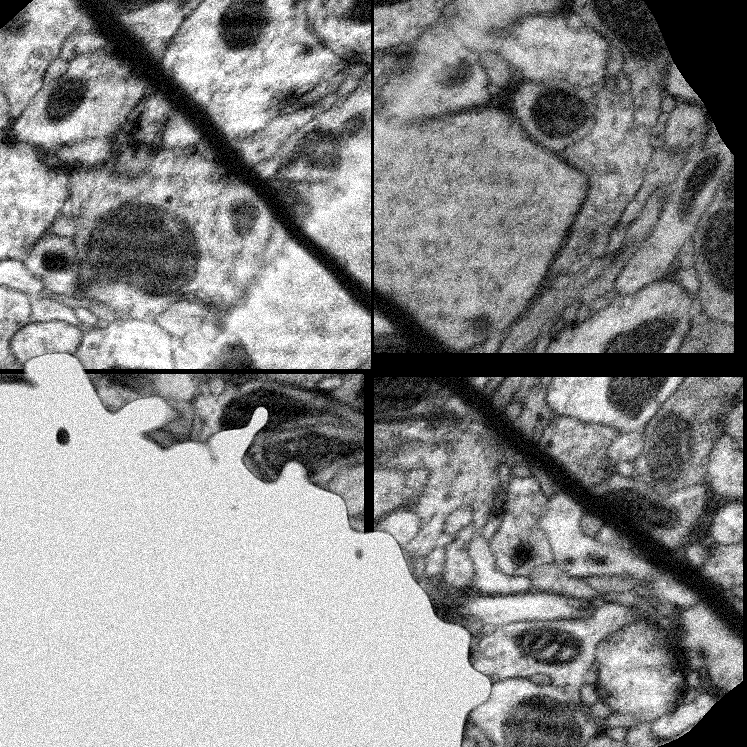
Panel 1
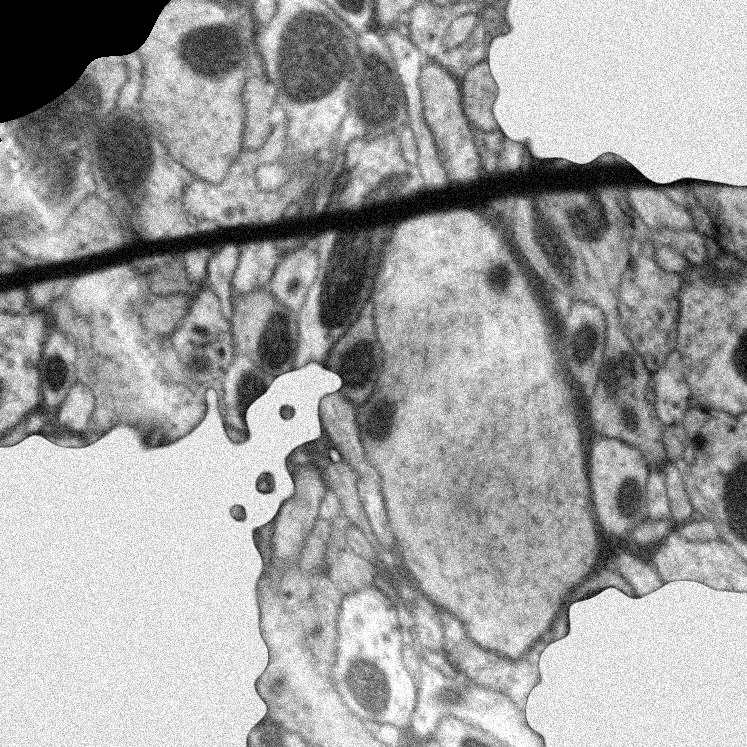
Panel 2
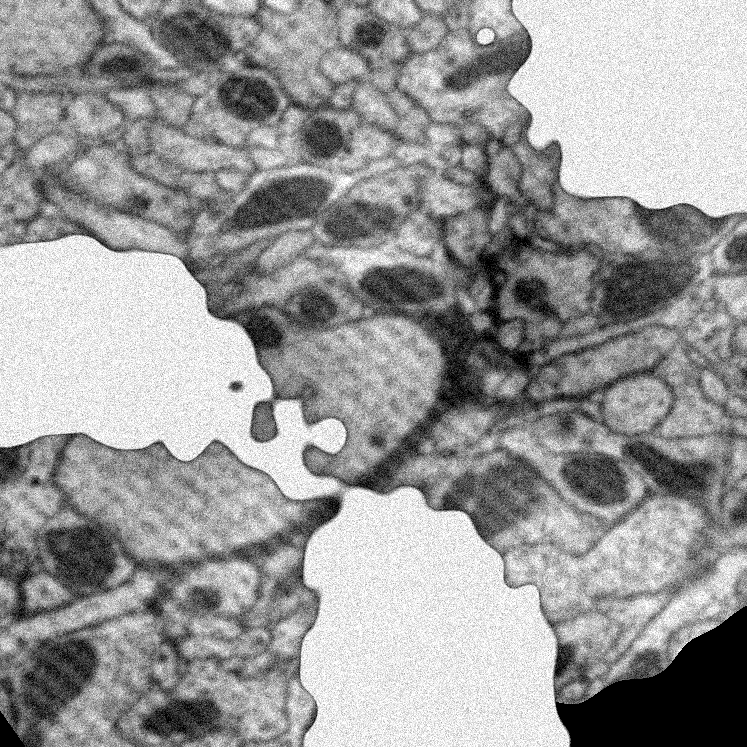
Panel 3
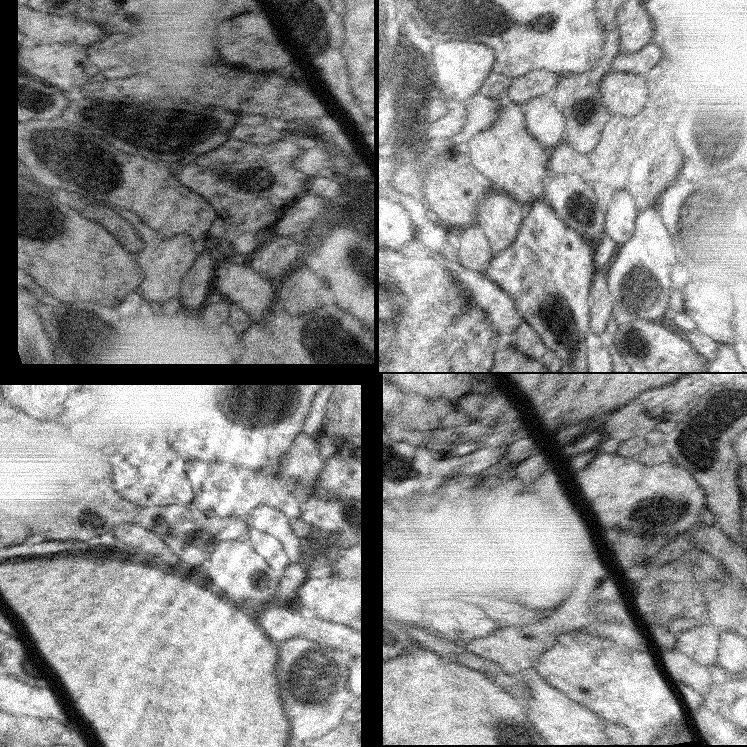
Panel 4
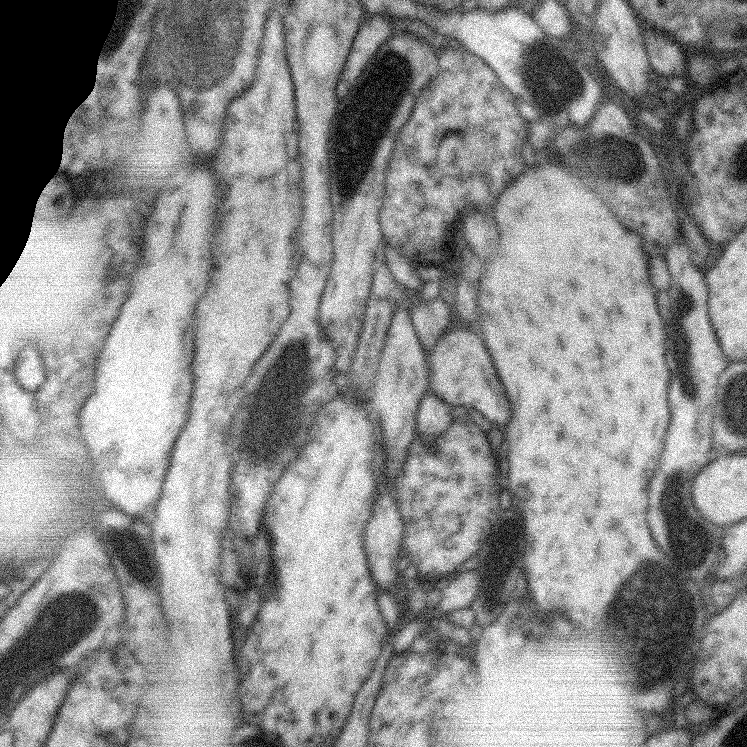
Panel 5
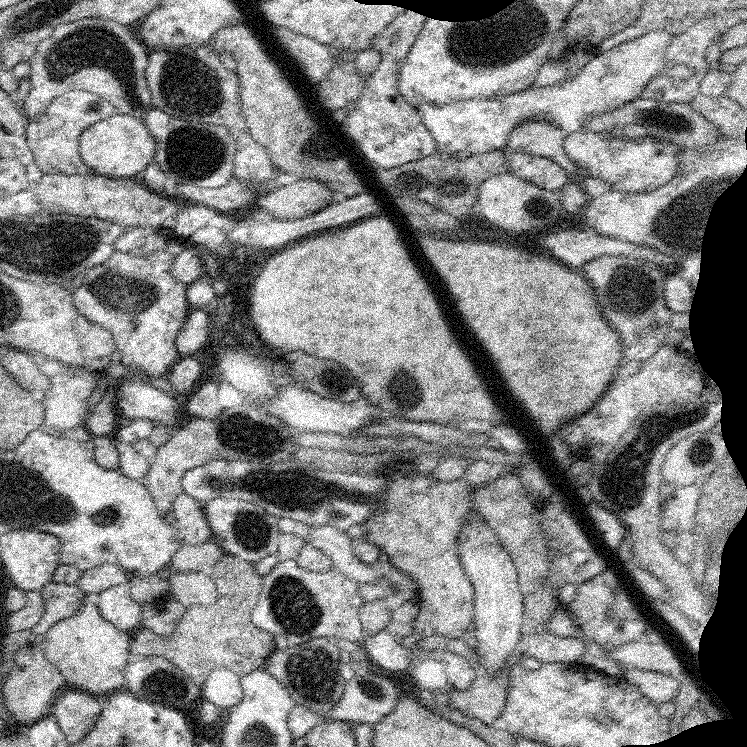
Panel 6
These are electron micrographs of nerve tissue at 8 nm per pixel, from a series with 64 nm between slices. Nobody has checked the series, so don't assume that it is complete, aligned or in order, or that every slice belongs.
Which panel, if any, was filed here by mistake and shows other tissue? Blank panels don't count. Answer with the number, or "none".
5

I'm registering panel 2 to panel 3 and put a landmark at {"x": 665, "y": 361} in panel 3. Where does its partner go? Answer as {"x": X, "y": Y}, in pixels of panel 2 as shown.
{"x": 451, "y": 74}

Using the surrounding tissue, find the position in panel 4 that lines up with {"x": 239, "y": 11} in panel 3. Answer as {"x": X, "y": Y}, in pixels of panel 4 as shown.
{"x": 650, "y": 224}

